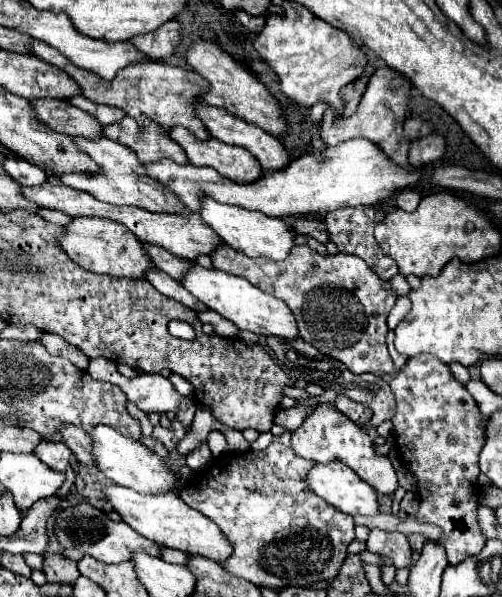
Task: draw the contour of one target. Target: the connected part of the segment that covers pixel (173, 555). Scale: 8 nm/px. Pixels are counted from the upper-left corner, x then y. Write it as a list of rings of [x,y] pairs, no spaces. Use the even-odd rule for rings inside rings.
[[[160,546],[162,548],[162,560],[170,562],[170,564],[184,564],[188,562],[188,556],[180,550],[172,550],[172,548],[166,548],[166,546]]]

